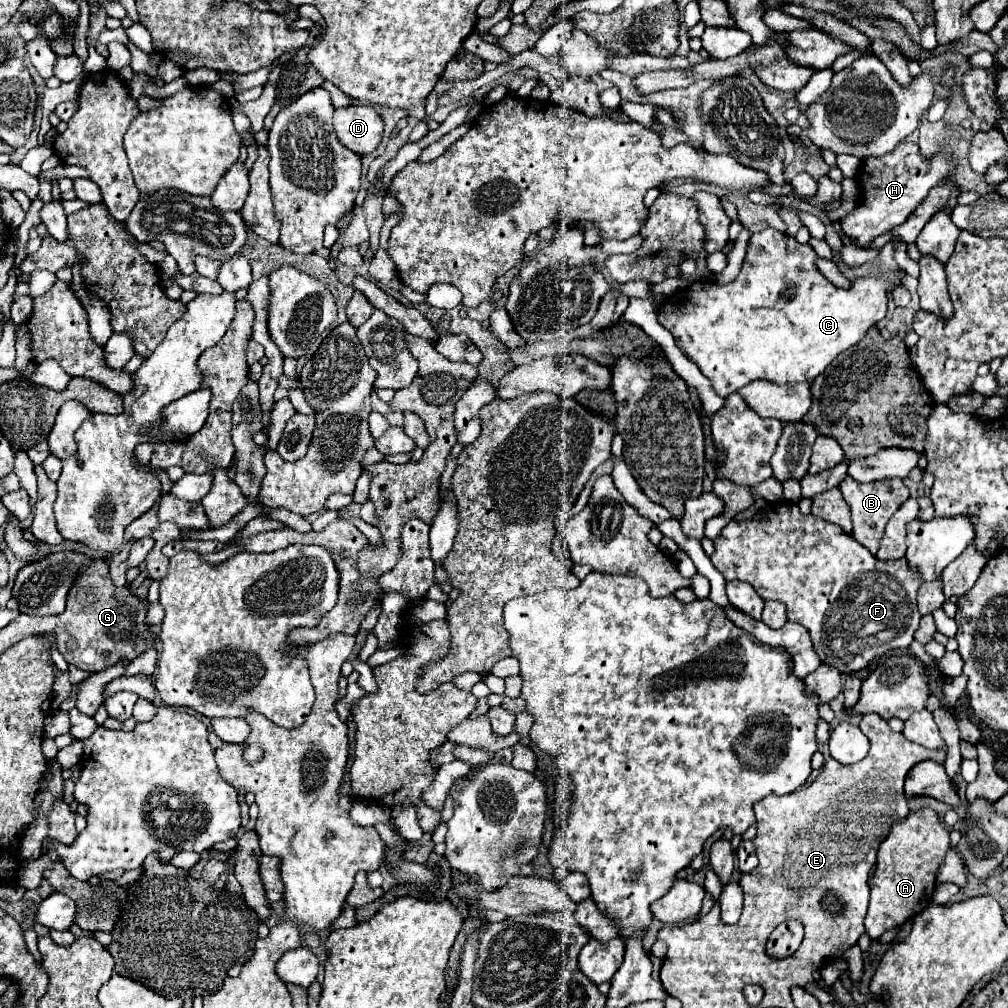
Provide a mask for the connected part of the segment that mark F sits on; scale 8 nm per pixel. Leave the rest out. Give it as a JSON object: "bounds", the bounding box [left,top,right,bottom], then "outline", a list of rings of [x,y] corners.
{"bounds":[711,501,923,673],"outline":[[[789,501],[773,503],[745,521],[729,521],[719,539],[715,539],[711,561],[727,581],[741,579],[753,585],[761,599],[783,601],[787,605],[787,619],[801,623],[813,635],[813,645],[821,661],[837,667],[841,673],[859,671],[871,659],[891,649],[907,649],[919,627],[917,591],[923,581],[917,567],[909,567],[905,557],[895,561],[877,559],[839,525],[811,513],[803,515]]]}

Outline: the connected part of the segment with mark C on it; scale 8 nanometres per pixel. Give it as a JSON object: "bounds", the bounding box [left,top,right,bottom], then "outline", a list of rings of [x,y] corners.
{"bounds":[659,227,905,397],"outline":[[[767,227],[763,231],[757,231],[753,233],[753,237],[749,239],[747,243],[747,255],[745,255],[745,261],[743,261],[743,267],[739,271],[739,275],[731,281],[731,283],[725,283],[725,285],[719,285],[715,281],[695,281],[693,285],[689,285],[687,289],[681,289],[679,293],[675,293],[673,297],[669,297],[665,301],[665,305],[659,309],[659,323],[669,329],[677,341],[677,345],[683,349],[683,353],[695,361],[695,365],[701,369],[701,373],[711,381],[713,389],[717,391],[717,395],[721,397],[727,397],[729,393],[745,387],[747,383],[755,381],[755,379],[767,379],[767,381],[773,381],[777,385],[783,385],[783,383],[795,383],[795,381],[813,381],[817,375],[821,375],[829,365],[831,361],[847,351],[849,347],[857,345],[869,327],[873,327],[877,321],[881,321],[885,315],[887,315],[887,303],[889,303],[889,295],[891,295],[891,289],[901,285],[905,273],[903,271],[885,271],[881,275],[869,275],[869,277],[863,277],[863,279],[855,279],[851,281],[851,287],[849,289],[841,289],[841,287],[835,287],[825,275],[821,275],[821,271],[817,269],[817,261],[819,261],[819,255],[815,253],[815,249],[811,245],[801,245],[797,243],[793,237],[773,229],[773,227]]]}

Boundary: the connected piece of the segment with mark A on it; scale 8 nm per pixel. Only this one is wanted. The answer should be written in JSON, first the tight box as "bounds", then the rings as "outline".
{"bounds":[865,807,949,939],"outline":[[[931,807],[909,811],[909,815],[893,823],[887,839],[881,843],[871,879],[869,919],[865,919],[865,933],[879,939],[883,933],[901,927],[911,917],[919,915],[931,905],[937,885],[937,871],[949,849],[949,831],[943,827],[939,815]]]}

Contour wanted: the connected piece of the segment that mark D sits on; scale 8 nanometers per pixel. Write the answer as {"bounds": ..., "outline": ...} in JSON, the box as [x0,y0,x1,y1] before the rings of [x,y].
{"bounds":[333,105,383,155],"outline":[[[349,105],[335,109],[333,131],[347,149],[363,155],[373,153],[379,145],[383,121],[371,105]]]}

